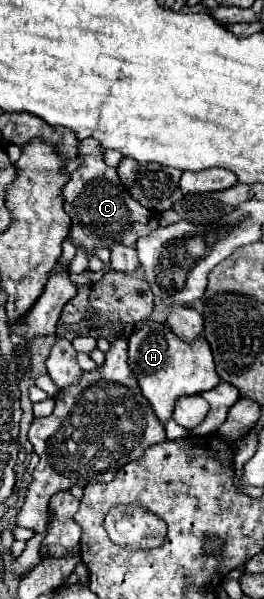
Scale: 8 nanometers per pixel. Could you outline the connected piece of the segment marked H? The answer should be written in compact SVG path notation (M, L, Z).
M148 322L138 328L128 340L128 358L142 396L150 402L156 418L166 424L172 418L174 404L180 396L200 394L214 388L220 378L214 370L214 358L206 338L200 338L192 344L184 344L166 324Z

